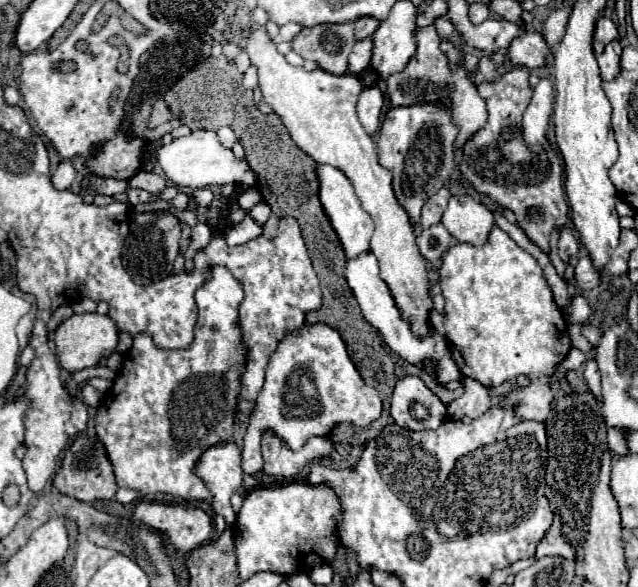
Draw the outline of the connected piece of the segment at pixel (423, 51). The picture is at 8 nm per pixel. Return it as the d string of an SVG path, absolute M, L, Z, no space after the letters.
M434 25L422 27L416 33L416 41L418 41L418 51L410 59L410 63L400 73L394 73L388 77L390 103L392 103L392 107L408 107L408 105L416 105L416 103L438 103L438 105L450 109L452 121L460 129L460 133L454 141L454 149L460 151L466 145L466 141L486 125L486 119L488 119L486 101L478 95L476 85L470 79L472 73L466 69L462 55L460 55L458 67L450 65L446 53L440 49L442 37L436 33Z

